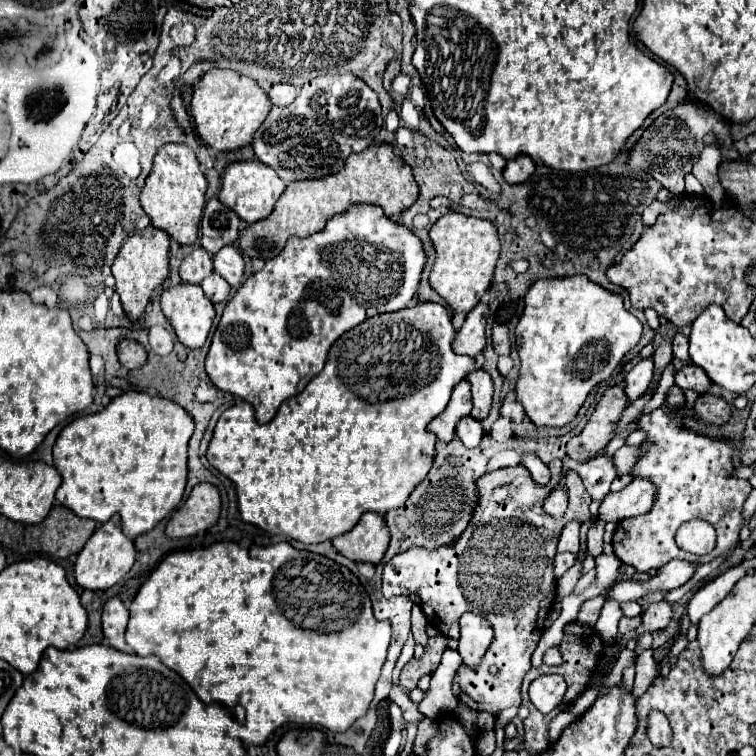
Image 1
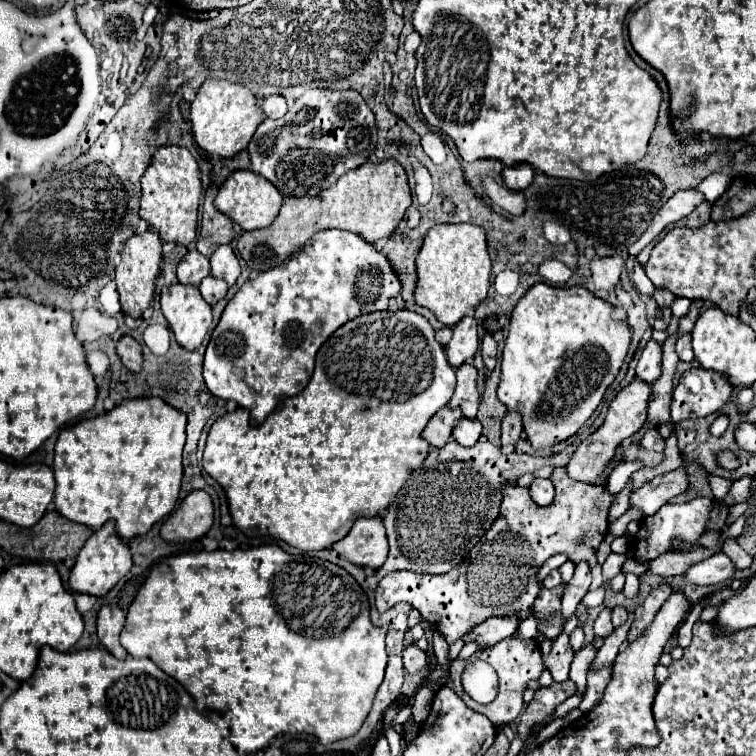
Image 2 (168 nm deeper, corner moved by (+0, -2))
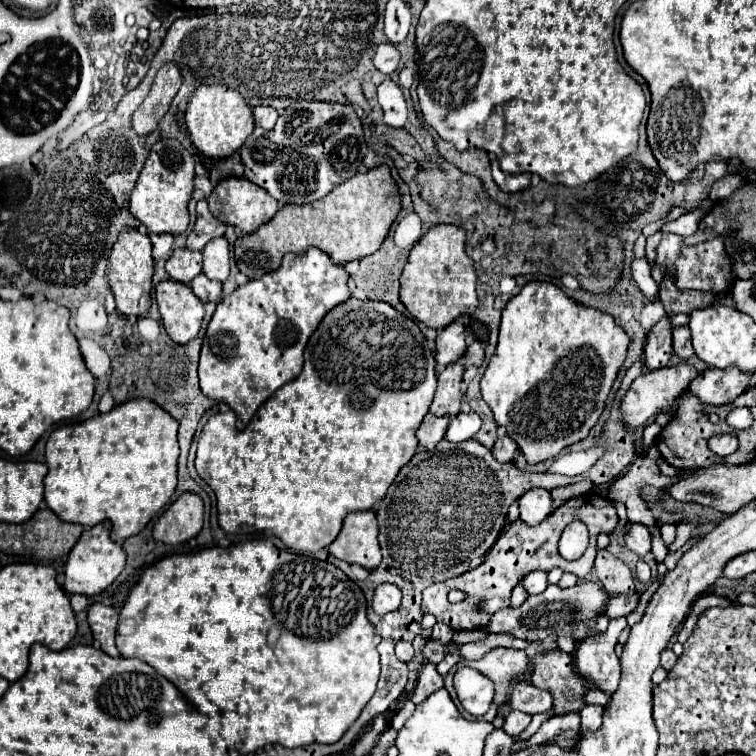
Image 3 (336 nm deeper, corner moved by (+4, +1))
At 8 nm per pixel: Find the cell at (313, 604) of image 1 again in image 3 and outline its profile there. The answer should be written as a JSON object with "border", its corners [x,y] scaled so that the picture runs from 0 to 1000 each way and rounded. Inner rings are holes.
{"border":[[[320,716],[302,726],[275,724],[257,734],[228,734],[217,737],[206,747],[196,750],[180,776],[172,782],[161,808],[153,835],[153,856],[161,869],[180,869],[193,874],[222,901],[228,901],[241,919],[267,943],[291,946],[294,951],[294,975],[302,983],[304,993],[317,999],[331,999],[347,991],[354,983],[368,983],[373,988],[402,988],[413,983],[444,983],[460,962],[474,951],[476,940],[492,925],[497,903],[503,896],[503,866],[497,861],[503,843],[495,837],[495,827],[484,816],[484,792],[479,779],[460,766],[447,750],[421,742],[415,737],[392,734],[376,726],[362,724],[357,716]]]}

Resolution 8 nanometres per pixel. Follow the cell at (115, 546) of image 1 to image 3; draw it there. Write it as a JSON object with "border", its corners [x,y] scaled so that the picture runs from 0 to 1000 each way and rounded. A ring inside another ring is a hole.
{"border":[[[130,692],[124,697],[114,697],[108,710],[103,713],[103,718],[90,731],[82,776],[93,787],[98,787],[98,784],[106,784],[114,790],[130,787],[140,776],[146,776],[148,769],[161,758],[164,745],[167,745],[167,731],[161,726],[161,721],[156,721],[146,713],[146,694],[143,692]]]}

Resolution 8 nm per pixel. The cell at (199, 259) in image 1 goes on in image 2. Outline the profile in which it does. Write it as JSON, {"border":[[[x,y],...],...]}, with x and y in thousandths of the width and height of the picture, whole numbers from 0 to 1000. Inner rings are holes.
{"border":[[[262,331],[249,333],[235,349],[235,373],[262,378],[278,362],[278,347]]]}

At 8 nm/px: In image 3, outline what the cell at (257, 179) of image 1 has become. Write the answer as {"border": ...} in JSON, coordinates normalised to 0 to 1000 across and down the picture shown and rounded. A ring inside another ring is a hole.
{"border":[[[299,234],[299,237],[294,237],[280,250],[280,258],[275,261],[275,271],[278,271],[280,284],[288,292],[294,292],[299,298],[310,298],[320,308],[339,306],[344,298],[354,295],[362,287],[362,282],[368,279],[368,266],[362,266],[362,261],[357,261],[349,250],[341,250],[341,245],[336,245],[333,239],[328,239],[323,234]]]}

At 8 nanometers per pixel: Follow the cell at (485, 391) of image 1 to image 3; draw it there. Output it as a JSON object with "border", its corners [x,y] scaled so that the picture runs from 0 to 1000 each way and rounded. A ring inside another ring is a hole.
{"border":[[[598,480],[587,485],[579,493],[579,512],[574,520],[574,530],[569,536],[571,549],[595,549],[611,544],[611,520],[608,520],[608,504],[611,504],[611,480]]]}

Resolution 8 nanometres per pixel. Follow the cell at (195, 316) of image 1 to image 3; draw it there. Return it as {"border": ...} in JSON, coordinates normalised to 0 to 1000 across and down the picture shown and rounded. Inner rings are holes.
{"border":[[[214,372],[206,377],[206,401],[220,440],[230,454],[249,454],[265,438],[270,401],[257,393],[254,382],[235,372]]]}

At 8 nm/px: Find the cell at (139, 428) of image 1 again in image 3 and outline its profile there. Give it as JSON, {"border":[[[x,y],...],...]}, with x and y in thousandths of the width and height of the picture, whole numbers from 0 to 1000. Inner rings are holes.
{"border":[[[175,528],[153,536],[146,546],[127,549],[108,560],[93,560],[69,570],[61,586],[61,615],[63,628],[58,631],[58,663],[61,668],[90,692],[106,692],[122,697],[132,689],[151,694],[148,716],[161,718],[164,713],[185,705],[196,689],[225,663],[233,647],[233,583],[235,557],[225,552],[214,538],[198,528]]]}

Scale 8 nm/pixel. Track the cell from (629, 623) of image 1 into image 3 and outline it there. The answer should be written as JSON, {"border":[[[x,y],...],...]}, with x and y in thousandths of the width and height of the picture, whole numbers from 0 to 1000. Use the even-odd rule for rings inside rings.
{"border":[[[847,784],[817,787],[817,790],[812,790],[812,792],[804,795],[802,813],[807,819],[812,819],[812,816],[828,816],[828,813],[833,813],[844,803],[844,798],[847,798]]]}

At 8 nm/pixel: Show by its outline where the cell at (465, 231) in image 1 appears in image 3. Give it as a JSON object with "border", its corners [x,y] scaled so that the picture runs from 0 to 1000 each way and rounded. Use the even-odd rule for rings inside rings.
{"border":[[[574,298],[545,327],[529,366],[529,398],[545,419],[571,435],[587,435],[614,414],[632,406],[630,358],[614,329],[616,306],[603,298]]]}

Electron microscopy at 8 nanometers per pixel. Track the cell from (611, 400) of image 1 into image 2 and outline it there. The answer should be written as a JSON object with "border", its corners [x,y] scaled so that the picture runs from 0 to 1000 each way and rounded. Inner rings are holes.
{"border":[[[839,503],[828,513],[823,513],[815,521],[815,526],[810,529],[810,534],[807,534],[807,540],[802,545],[802,553],[796,558],[796,563],[786,574],[780,574],[775,582],[770,582],[762,590],[762,598],[754,606],[754,614],[749,616],[751,630],[759,632],[759,635],[780,638],[780,640],[791,638],[791,632],[802,624],[807,608],[812,606],[812,598],[820,590],[820,585],[828,582],[828,579],[833,579],[836,574],[841,574],[852,563],[857,526],[860,526],[860,511],[854,505],[849,505],[849,503]]]}

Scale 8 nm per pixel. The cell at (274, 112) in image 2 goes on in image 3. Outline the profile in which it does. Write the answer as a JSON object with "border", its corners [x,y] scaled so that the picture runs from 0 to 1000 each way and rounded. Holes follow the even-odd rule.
{"border":[[[336,142],[336,160],[341,168],[357,173],[368,157],[368,147],[360,142]]]}

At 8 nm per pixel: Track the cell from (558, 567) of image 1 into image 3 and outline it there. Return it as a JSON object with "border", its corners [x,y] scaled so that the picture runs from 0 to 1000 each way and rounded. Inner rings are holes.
{"border":[[[706,755],[706,758],[701,758],[693,769],[690,769],[690,776],[696,779],[696,784],[698,787],[712,787],[712,784],[717,784],[720,779],[722,779],[722,758],[717,758],[717,755]]]}

